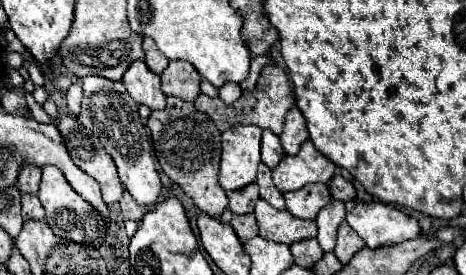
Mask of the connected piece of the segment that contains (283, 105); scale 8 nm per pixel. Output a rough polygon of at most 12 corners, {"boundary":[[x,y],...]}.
{"boundary":[[265,64],[253,92],[227,106],[199,94],[193,104],[219,132],[255,124],[279,136],[295,104],[289,78]]}

